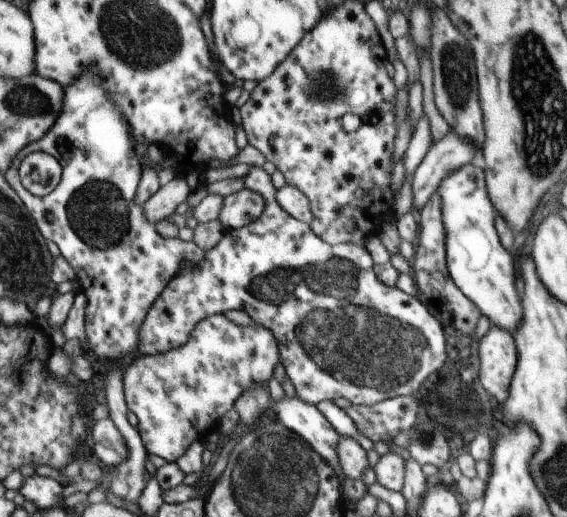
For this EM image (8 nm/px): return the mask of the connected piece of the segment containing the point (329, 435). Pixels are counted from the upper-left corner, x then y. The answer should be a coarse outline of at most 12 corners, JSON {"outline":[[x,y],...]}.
{"outline":[[297,396],[270,408],[340,474],[340,436],[315,405]]}

